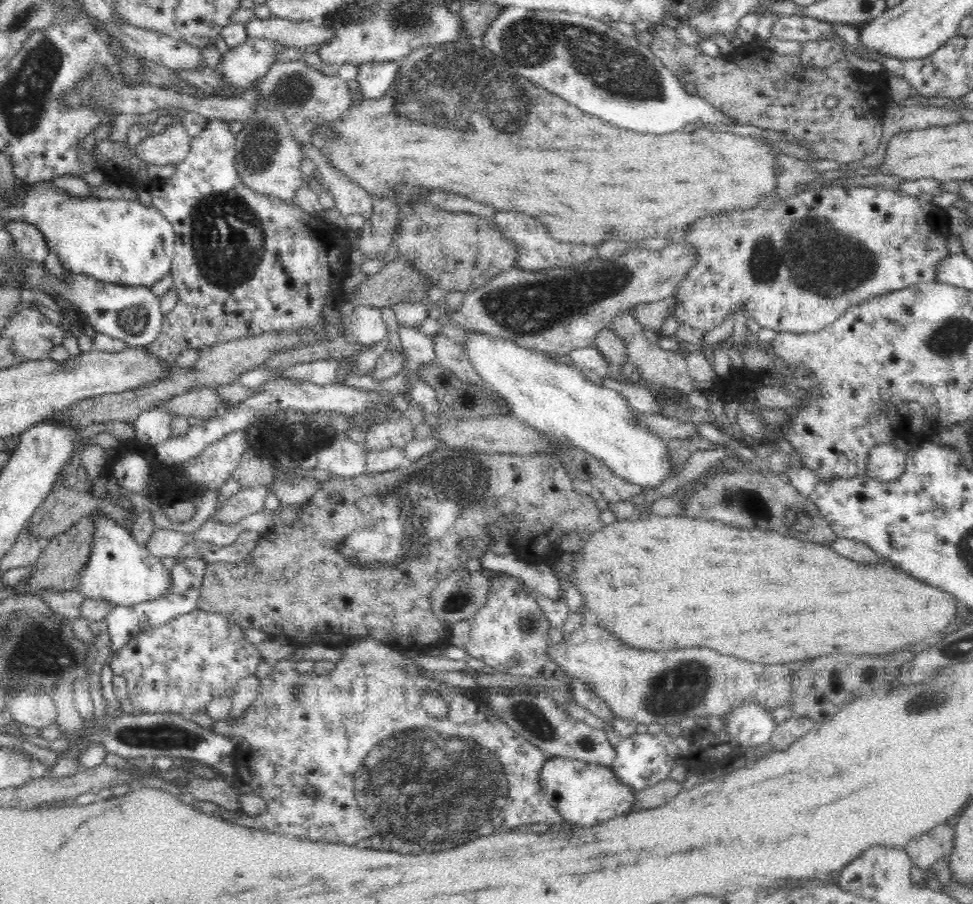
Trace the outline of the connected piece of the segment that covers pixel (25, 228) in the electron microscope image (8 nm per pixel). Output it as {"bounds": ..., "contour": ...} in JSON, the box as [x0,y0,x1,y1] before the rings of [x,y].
{"bounds":[7,221,49,262],"contour":[[[12,221],[7,224],[15,250],[34,262],[44,262],[49,250],[44,235],[33,224],[24,221]]]}

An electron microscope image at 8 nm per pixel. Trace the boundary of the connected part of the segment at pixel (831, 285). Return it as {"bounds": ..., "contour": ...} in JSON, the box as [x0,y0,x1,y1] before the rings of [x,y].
{"bounds":[674,184,952,333],"contour":[[[828,184],[824,188],[816,190],[802,190],[796,196],[788,200],[779,200],[778,193],[772,191],[756,206],[749,209],[740,209],[736,212],[720,212],[707,217],[696,219],[691,229],[682,238],[685,243],[690,243],[698,249],[698,260],[688,272],[684,281],[676,288],[674,299],[674,312],[678,322],[690,326],[694,330],[700,330],[704,333],[713,331],[724,320],[738,312],[738,306],[744,306],[745,316],[752,318],[762,328],[770,328],[777,333],[780,332],[818,332],[822,328],[832,324],[836,318],[842,316],[851,306],[863,303],[865,300],[885,295],[903,288],[911,287],[914,284],[922,282],[932,282],[936,280],[937,264],[943,261],[948,255],[952,254],[946,248],[946,230],[944,228],[934,228],[928,224],[928,212],[926,212],[926,203],[920,201],[918,196],[907,196],[900,190],[892,191],[890,189],[874,189],[866,186],[840,186],[839,184]]]}

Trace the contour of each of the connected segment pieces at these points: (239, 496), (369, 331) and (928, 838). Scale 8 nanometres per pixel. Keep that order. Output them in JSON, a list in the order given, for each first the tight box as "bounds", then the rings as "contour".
[{"bounds":[213,486,270,524],"contour":[[[265,486],[241,488],[237,493],[222,503],[222,506],[213,514],[213,520],[222,524],[239,523],[246,516],[264,509],[264,500],[270,494]]]},{"bounds":[347,305,388,345],"contour":[[[356,305],[352,314],[352,318],[347,321],[347,330],[354,333],[362,345],[375,345],[376,342],[380,342],[384,336],[388,335],[388,329],[386,329],[380,309],[371,306]]]},{"bounds":[904,822,955,870],"contour":[[[944,822],[908,842],[904,849],[913,864],[925,870],[942,856],[950,857],[954,839],[955,827]]]}]

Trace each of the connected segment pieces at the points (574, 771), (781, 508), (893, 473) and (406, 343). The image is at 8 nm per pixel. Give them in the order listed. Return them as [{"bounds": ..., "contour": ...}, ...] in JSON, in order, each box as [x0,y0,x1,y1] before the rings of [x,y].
[{"bounds":[540,757,635,826],"contour":[[[548,757],[540,771],[540,786],[548,802],[561,815],[564,821],[580,826],[594,826],[605,820],[632,812],[635,801],[635,792],[627,785],[622,784],[610,767],[587,763],[573,758]]]},{"bounds":[681,471,839,546],"contour":[[[747,471],[723,472],[709,477],[704,484],[695,483],[696,480],[688,486],[692,484],[697,487],[696,493],[685,499],[681,505],[686,517],[713,520],[734,528],[774,531],[782,536],[826,546],[839,538],[828,521],[820,515],[818,507],[809,497],[802,496],[797,488],[788,483],[784,475]]]},{"bounds":[866,445,907,483],"contour":[[[893,445],[876,446],[868,452],[866,476],[873,480],[890,483],[904,475],[907,453]]]},{"bounds":[398,324,436,366],"contour":[[[398,324],[398,332],[407,358],[414,366],[436,362],[433,337],[426,335],[415,327]]]}]

